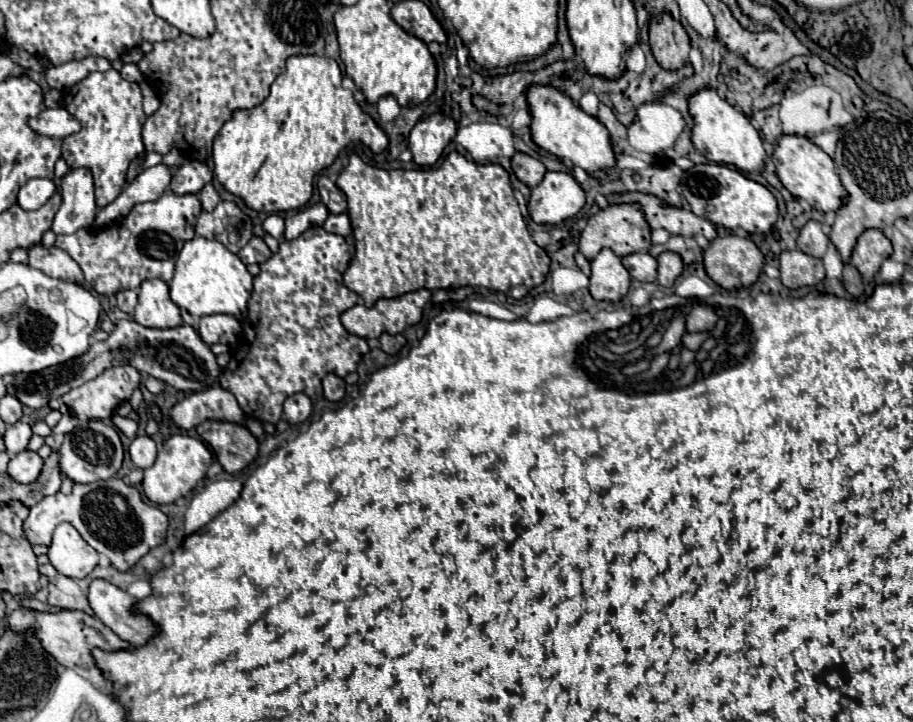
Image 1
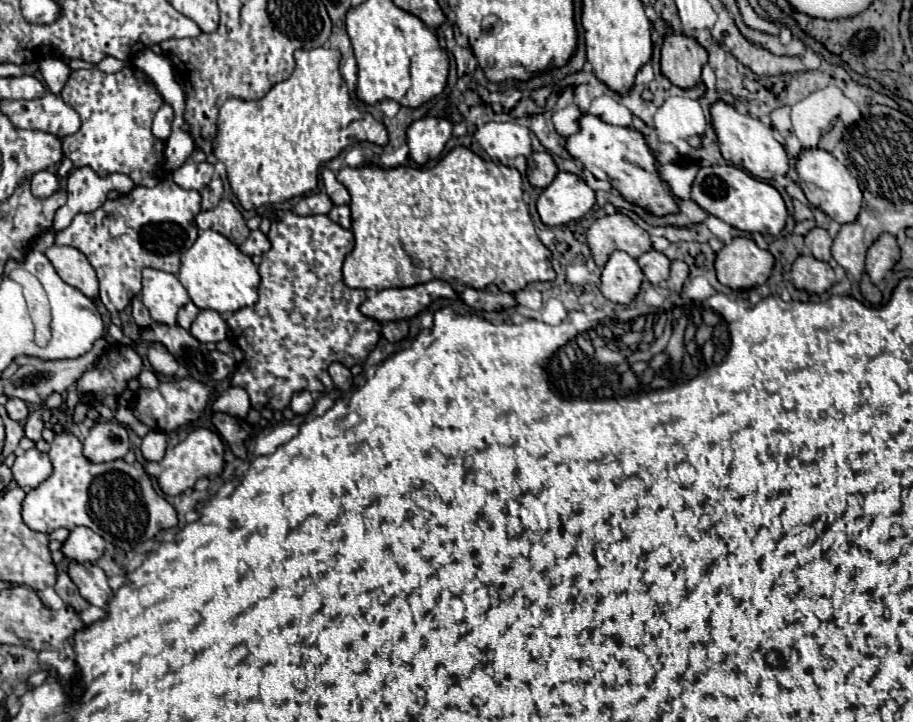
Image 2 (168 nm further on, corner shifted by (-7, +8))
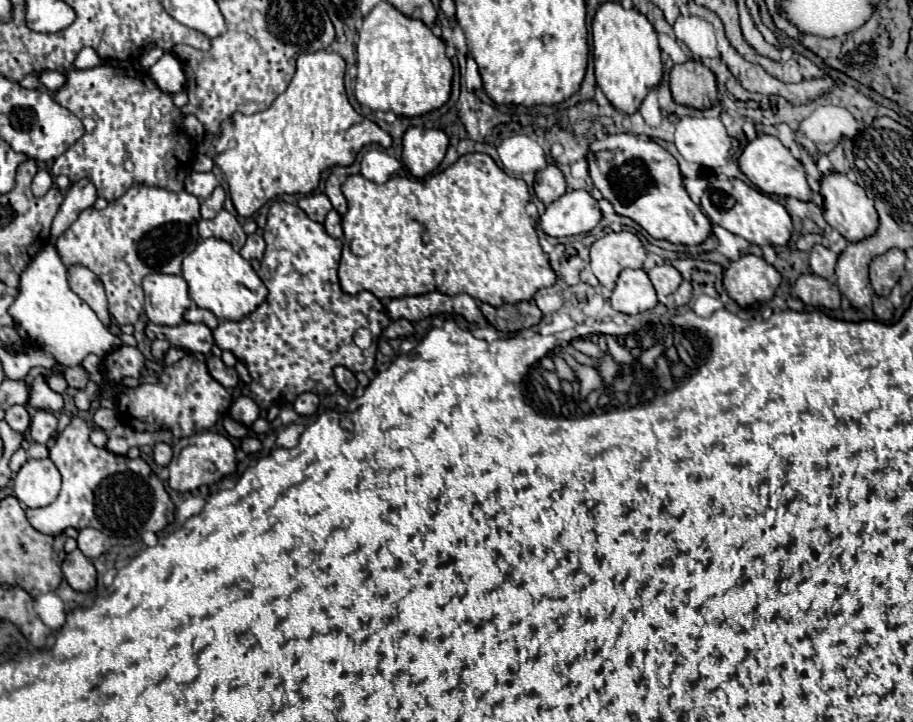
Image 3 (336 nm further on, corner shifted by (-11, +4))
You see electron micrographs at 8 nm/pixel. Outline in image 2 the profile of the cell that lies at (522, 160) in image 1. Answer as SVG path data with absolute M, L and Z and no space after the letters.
M532 152L532 156L528 156L528 182L542 190L546 188L554 176L556 176L558 168L556 168L556 162L552 160L552 156L548 152Z

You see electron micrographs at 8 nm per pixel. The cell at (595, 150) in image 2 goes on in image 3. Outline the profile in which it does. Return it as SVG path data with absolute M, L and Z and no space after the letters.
M612 134L606 140L594 140L590 144L590 152L590 178L594 186L600 190L602 198L606 198L614 206L616 214L632 218L652 238L666 240L672 244L698 246L712 234L712 222L708 220L708 216L704 216L700 206L692 202L690 194L682 184L682 174L678 170L676 158L662 146L658 146L654 140L644 140L632 134Z

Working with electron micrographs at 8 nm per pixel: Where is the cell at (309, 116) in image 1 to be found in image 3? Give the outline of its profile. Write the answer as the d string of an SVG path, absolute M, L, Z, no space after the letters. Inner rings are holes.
M318 50L298 56L296 74L288 90L268 110L250 116L242 112L232 114L222 122L220 134L204 136L202 152L224 172L236 212L248 218L268 200L284 192L288 195L312 193L318 188L324 170L354 164L356 154L368 144L390 148L392 138L348 104L344 92L344 60L336 52ZM352 126L360 128L358 136L356 128L352 132ZM364 132L374 134L364 136Z

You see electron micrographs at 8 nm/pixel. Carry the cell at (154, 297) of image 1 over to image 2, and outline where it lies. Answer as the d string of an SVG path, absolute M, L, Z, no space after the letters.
M144 268L142 272L142 302L148 308L154 322L176 324L180 306L188 304L188 292L174 274Z

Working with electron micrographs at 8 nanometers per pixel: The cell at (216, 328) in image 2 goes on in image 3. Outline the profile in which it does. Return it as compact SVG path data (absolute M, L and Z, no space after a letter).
M182 322L174 328L170 326L158 326L158 324L148 324L146 326L146 336L150 340L156 338L166 338L172 346L186 348L194 354L210 354L210 348L214 346L212 330L206 324L192 324L192 322Z

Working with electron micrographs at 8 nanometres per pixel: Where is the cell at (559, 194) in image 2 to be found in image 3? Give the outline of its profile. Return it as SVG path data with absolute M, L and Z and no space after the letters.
M574 190L552 202L540 216L540 228L548 236L576 236L592 232L602 218L598 202L586 190Z

